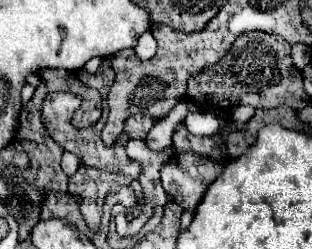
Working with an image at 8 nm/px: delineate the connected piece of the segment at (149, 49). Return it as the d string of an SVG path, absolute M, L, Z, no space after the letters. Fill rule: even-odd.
M150 32L140 36L138 46L136 46L136 54L138 54L140 60L148 60L148 58L152 58L156 54L156 40L154 40L154 36Z

